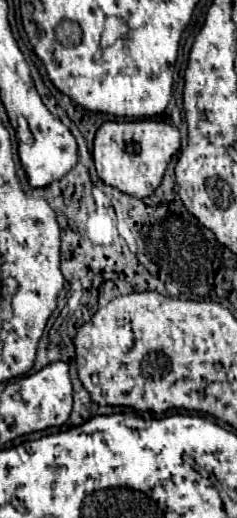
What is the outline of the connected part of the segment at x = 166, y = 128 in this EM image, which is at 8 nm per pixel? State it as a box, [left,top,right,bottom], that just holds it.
[93,120,181,198]

